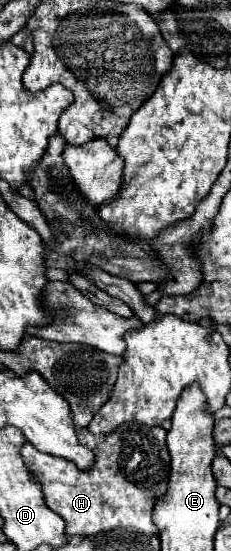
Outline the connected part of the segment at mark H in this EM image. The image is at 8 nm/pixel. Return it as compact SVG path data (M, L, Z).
M121 425L121 429L115 429L113 433L107 433L105 437L93 437L93 433L89 433L87 427L81 427L79 441L87 445L95 455L93 467L87 471L79 471L67 459L41 453L29 443L21 447L21 457L25 461L25 467L31 471L35 483L41 485L41 493L49 509L53 509L65 519L67 535L97 535L101 531L117 529L117 527L131 527L131 529L151 535L151 533L157 533L157 527L151 521L155 497L165 493L167 479L169 479L169 453L165 445L165 435L167 431L163 427Z

